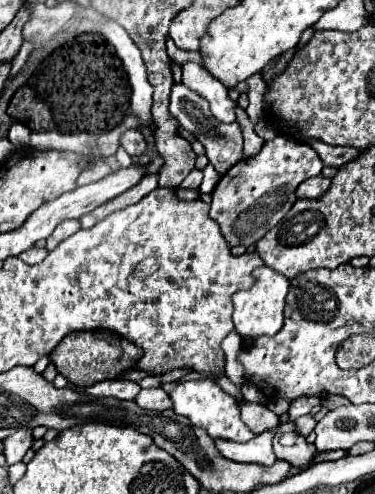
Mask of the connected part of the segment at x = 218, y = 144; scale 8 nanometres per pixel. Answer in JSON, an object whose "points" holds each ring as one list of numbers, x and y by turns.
{"points":[[174,84,172,92,170,92,170,114,178,120,178,124,182,128,186,128,190,134,194,134,198,138,198,142,206,148,206,158,210,160,210,164,216,168,216,172,222,176,226,174,236,162,240,162,244,158,243,136,239,124,234,121,231,124,220,124,212,118,208,102,198,96,196,92,192,92,190,88,186,88,184,84]]}

